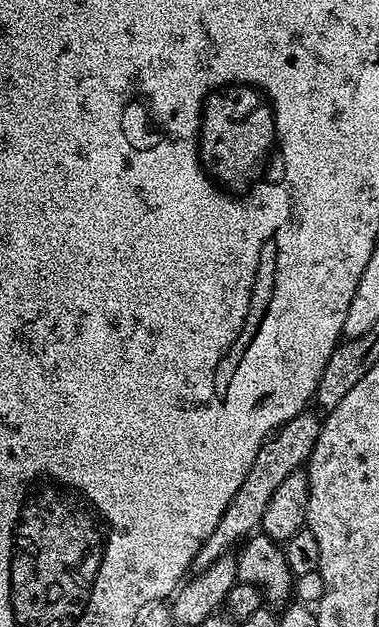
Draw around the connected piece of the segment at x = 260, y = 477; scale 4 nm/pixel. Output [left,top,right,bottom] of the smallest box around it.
[193,412,322,569]

